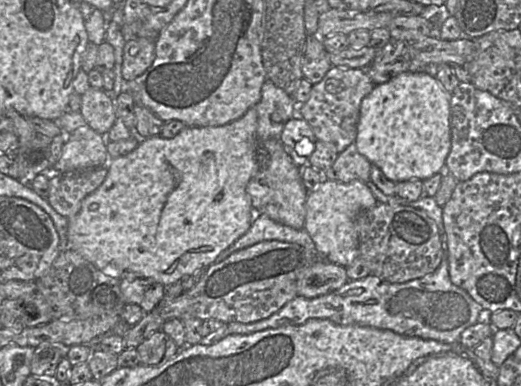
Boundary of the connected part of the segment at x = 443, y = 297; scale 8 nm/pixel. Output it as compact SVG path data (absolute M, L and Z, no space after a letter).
M371 180L364 183L366 183L366 185L369 187L378 202L391 206L408 206L420 209L435 221L441 238L443 257L439 267L433 273L405 283L390 283L370 274L362 279L349 280L339 289L325 295L314 298L305 298L303 296L297 295L291 301L286 303L279 311L265 319L253 323L226 323L227 326L225 329L214 332L207 338L202 339L206 339L207 342L218 342L230 334L250 334L265 329L279 328L282 326L302 325L310 319L327 319L338 325L357 324L376 329L390 330L402 336L421 338L424 340L434 340L450 344L459 343L462 332L469 326L474 325L482 320L489 320L489 316L484 314L485 310L482 308L482 306L474 301L465 290L457 287L451 282L448 269L447 236L443 224L443 210L442 207L437 204L435 199L431 196L422 195L422 197L416 201L409 201L399 197L398 195L389 196L384 194Z

